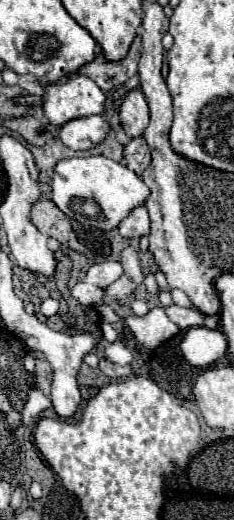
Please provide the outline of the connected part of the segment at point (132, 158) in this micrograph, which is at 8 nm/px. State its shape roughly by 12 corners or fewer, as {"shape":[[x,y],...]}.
{"shape":[[143,137],[131,139],[123,149],[125,165],[141,175],[151,163]]}

